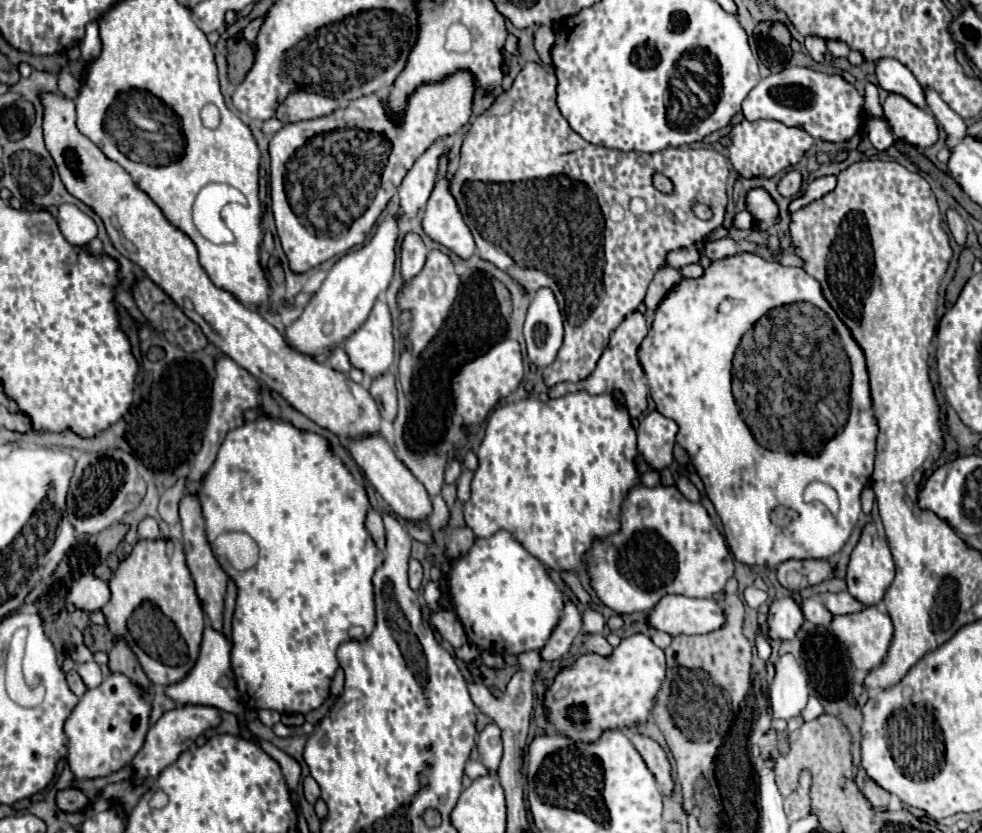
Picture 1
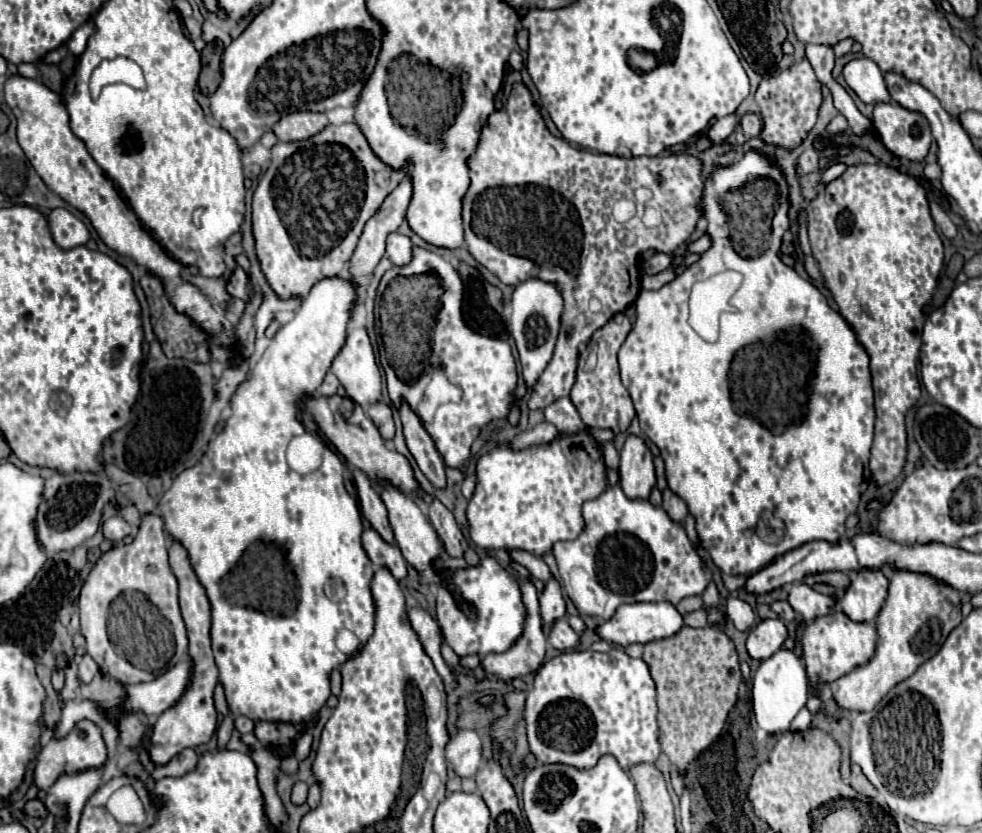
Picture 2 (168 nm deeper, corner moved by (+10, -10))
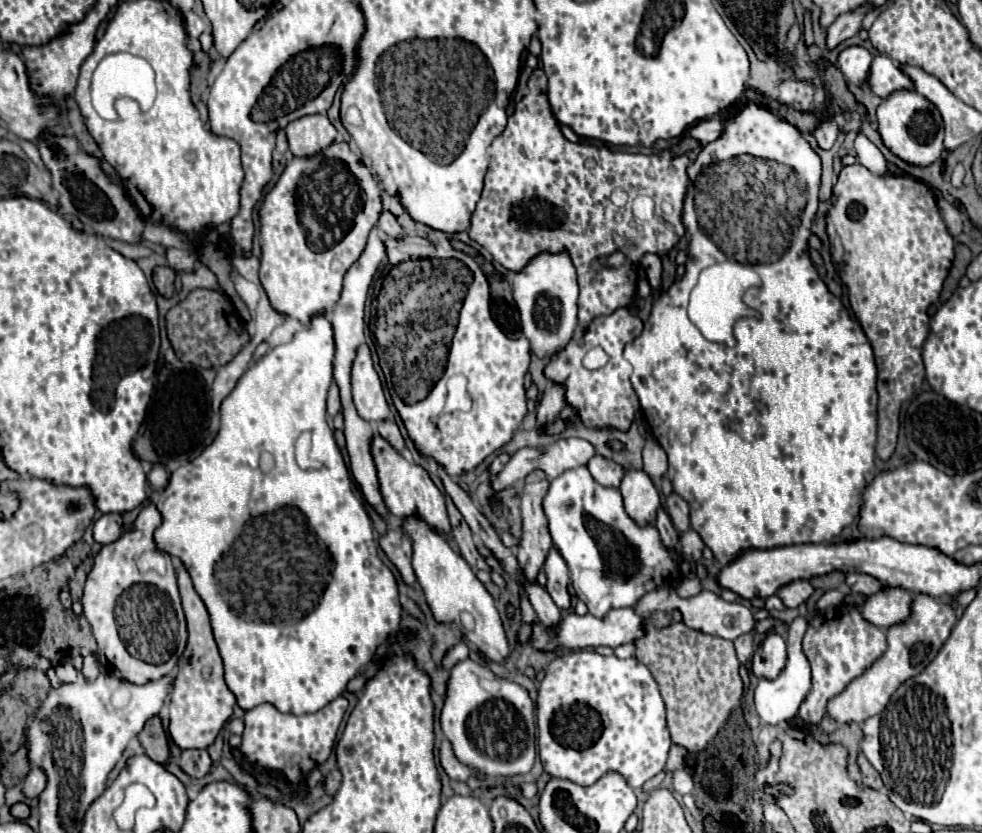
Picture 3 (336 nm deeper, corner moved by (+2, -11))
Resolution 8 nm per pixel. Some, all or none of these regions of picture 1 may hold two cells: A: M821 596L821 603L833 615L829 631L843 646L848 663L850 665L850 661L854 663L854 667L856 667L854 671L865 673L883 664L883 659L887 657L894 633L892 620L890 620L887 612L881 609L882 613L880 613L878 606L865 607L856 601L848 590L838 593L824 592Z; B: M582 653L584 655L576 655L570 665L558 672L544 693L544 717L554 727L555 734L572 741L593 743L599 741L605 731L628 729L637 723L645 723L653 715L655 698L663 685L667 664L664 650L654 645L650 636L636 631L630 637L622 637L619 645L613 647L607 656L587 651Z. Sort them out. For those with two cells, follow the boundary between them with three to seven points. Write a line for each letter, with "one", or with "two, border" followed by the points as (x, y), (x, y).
A: two, border (865, 607), (856, 612), (835, 614), (833, 616)
B: one

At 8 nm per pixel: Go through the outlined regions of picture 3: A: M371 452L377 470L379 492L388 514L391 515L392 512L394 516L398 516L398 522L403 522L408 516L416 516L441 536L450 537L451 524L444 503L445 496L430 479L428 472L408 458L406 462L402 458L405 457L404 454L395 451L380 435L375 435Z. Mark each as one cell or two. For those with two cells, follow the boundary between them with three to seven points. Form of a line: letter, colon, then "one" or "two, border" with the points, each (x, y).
A: one

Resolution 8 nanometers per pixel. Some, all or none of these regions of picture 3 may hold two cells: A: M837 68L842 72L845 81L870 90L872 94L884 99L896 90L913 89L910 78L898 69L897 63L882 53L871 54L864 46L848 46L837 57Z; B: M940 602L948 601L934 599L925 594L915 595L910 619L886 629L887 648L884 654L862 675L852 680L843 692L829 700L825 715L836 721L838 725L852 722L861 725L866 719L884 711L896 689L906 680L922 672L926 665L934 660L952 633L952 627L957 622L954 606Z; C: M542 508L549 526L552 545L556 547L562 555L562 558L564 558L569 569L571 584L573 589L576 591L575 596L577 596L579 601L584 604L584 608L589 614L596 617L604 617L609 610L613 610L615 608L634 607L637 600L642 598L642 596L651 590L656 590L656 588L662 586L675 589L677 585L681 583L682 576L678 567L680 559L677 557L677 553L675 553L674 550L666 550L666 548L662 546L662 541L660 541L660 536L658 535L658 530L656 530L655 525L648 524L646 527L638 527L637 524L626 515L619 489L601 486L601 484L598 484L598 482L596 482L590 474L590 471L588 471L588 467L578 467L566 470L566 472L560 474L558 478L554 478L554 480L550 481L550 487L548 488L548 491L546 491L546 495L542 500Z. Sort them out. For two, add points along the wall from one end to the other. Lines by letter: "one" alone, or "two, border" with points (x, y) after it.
A: two, border (873, 55), (863, 84), (864, 87)
B: one
C: one

